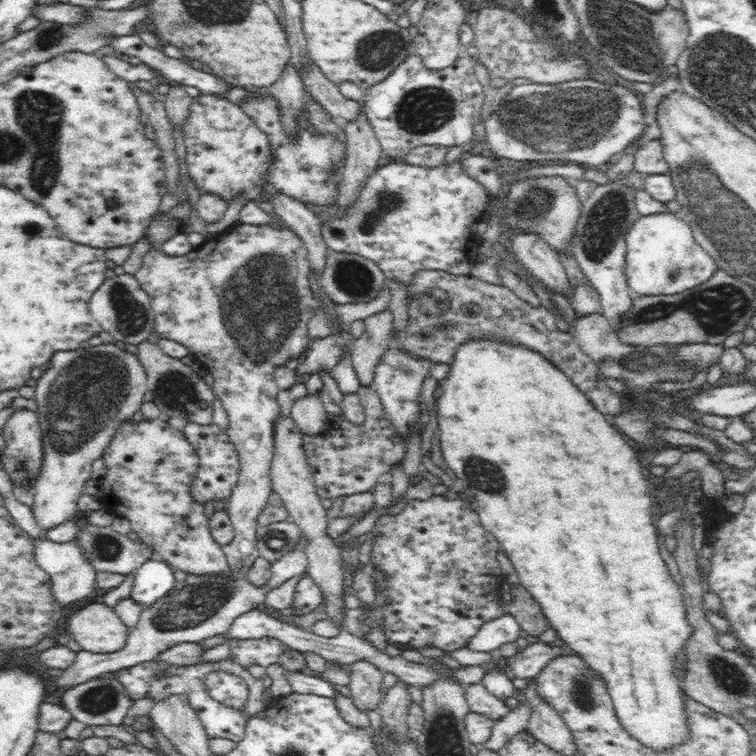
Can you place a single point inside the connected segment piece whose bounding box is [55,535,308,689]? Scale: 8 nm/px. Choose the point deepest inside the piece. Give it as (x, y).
(202, 606)

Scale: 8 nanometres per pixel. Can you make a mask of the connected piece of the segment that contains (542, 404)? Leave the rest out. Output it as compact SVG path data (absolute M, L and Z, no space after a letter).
M487 338L466 340L466 342L457 347L456 352L454 352L454 360L448 365L450 365L450 372L448 373L446 380L439 381L439 384L441 385L441 397L437 400L437 422L440 448L444 461L448 464L448 467L453 471L455 476L462 481L463 485L466 484L463 491L465 491L466 494L472 494L472 496L474 496L474 503L471 506L478 513L482 527L488 530L488 532L496 538L496 541L501 546L501 550L511 560L514 572L519 579L518 584L528 590L530 595L532 595L532 598L538 602L540 609L542 609L542 614L548 619L551 627L556 630L557 635L559 636L558 642L570 647L574 655L578 655L584 661L584 664L587 664L601 676L601 679L609 692L610 698L612 699L614 712L616 713L620 724L624 727L624 730L628 731L630 737L654 750L672 749L673 747L685 744L685 742L689 740L689 730L688 720L686 720L686 709L684 709L684 699L682 699L682 694L684 693L682 690L683 680L680 679L680 675L676 673L674 664L676 664L678 654L686 651L686 643L688 642L688 638L692 636L692 625L690 625L690 621L686 619L687 610L685 609L685 603L683 602L682 589L674 582L668 568L666 568L664 560L660 558L658 542L656 542L658 530L656 528L656 523L652 519L652 498L650 492L648 492L648 490L651 491L651 481L646 480L644 474L642 474L642 466L640 466L640 462L638 462L638 458L636 458L636 453L632 449L632 446L626 444L624 436L622 436L616 428L612 428L612 426L606 422L604 414L600 414L600 412L590 404L591 400L559 368L556 368L556 365L552 364L551 361L548 361L539 352L526 348L524 345L514 345L507 341L488 340Z

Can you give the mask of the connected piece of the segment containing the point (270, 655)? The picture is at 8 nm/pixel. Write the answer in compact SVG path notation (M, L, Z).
M267 636L259 639L228 639L226 642L231 648L230 658L242 667L276 664L280 654L284 654L288 647L277 638Z

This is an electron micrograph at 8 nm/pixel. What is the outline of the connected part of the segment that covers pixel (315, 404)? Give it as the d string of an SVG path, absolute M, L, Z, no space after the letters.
M309 394L293 402L290 416L302 434L314 436L322 432L328 414L320 395Z

